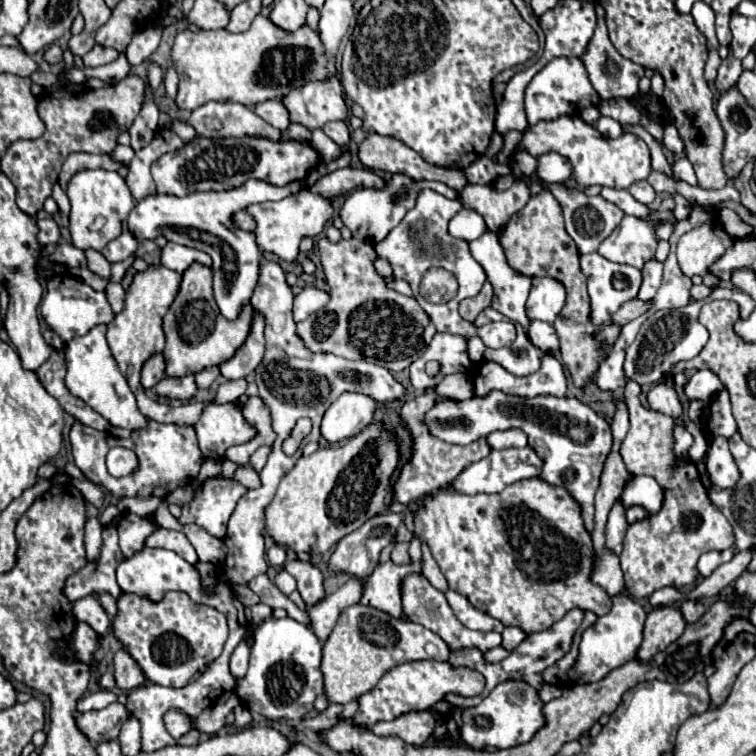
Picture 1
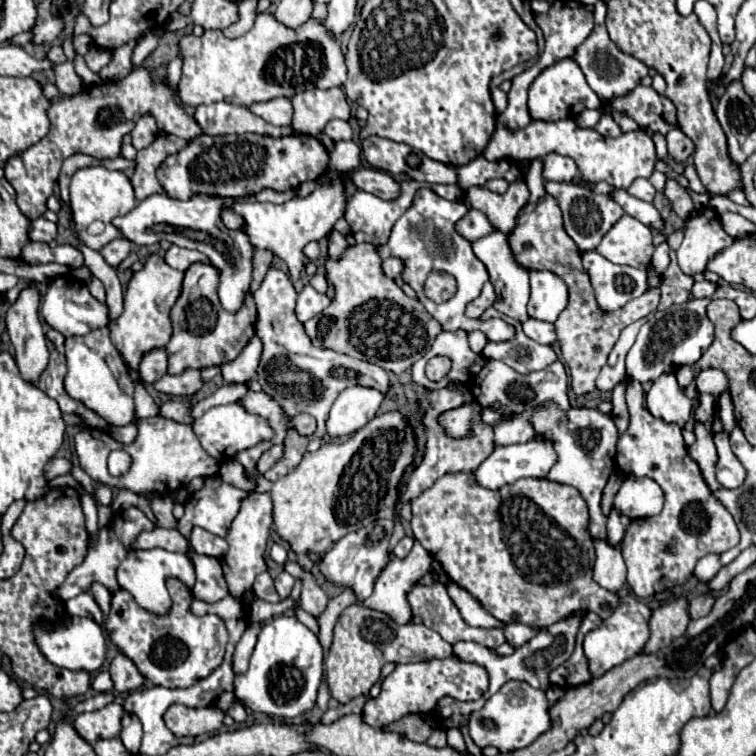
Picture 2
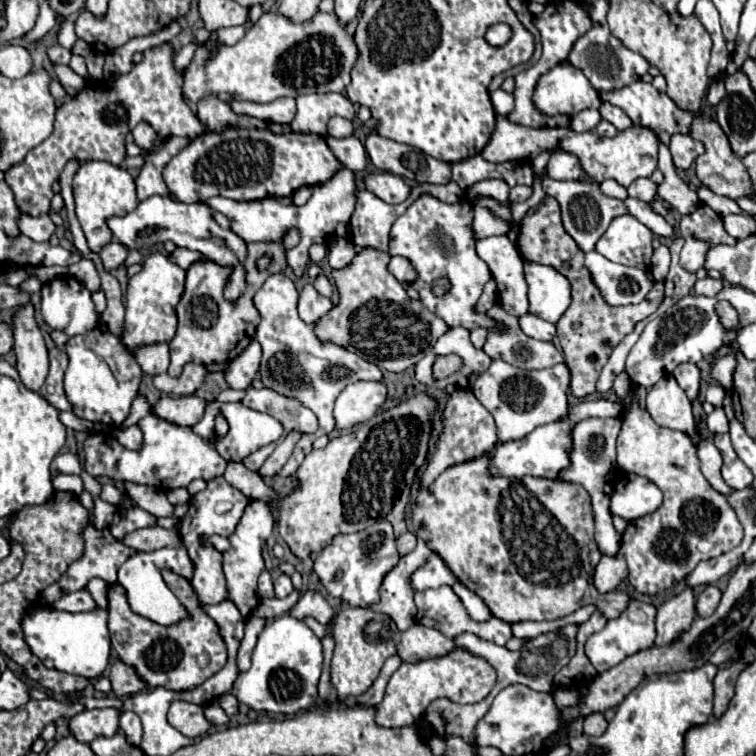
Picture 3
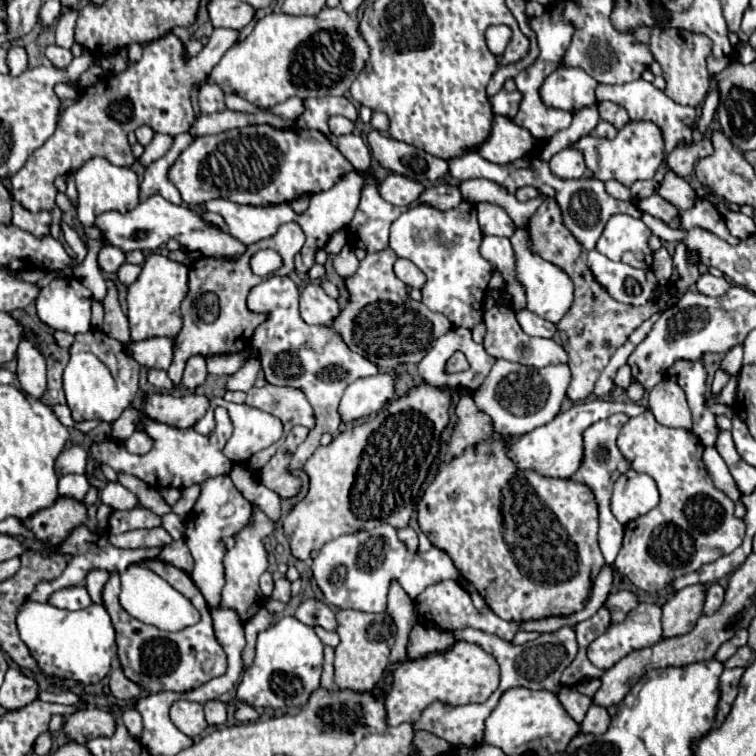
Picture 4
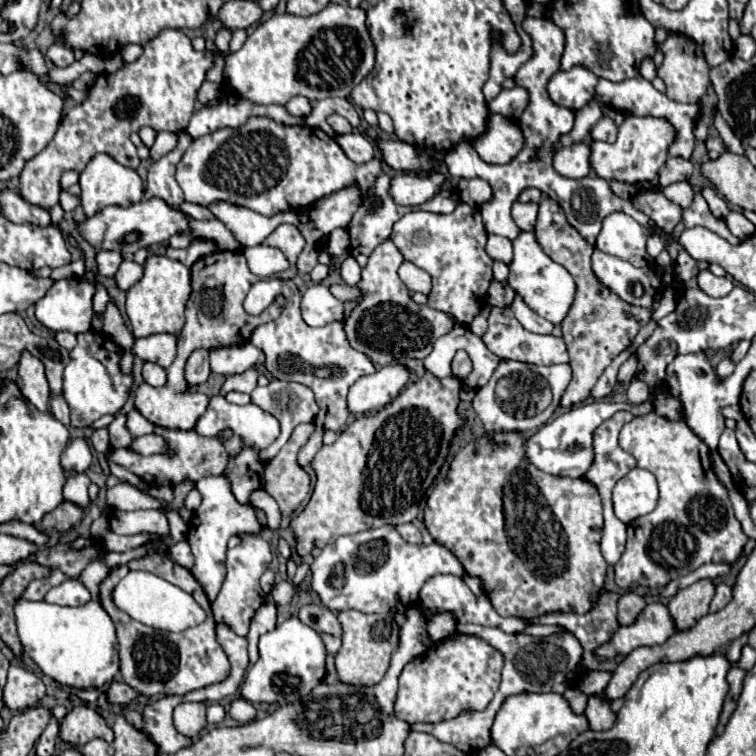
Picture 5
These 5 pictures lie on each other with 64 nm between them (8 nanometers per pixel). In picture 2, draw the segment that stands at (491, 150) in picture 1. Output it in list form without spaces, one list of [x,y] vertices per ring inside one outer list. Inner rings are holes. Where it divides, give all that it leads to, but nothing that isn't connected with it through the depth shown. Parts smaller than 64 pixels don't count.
[[[498,120],[496,130],[482,156],[492,162],[506,160],[506,158],[522,162],[522,160],[544,158],[550,152],[558,152],[558,154],[574,158],[586,184],[596,184],[600,180],[606,180],[608,184],[616,188],[628,188],[640,176],[650,178],[650,174],[654,172],[656,160],[658,160],[654,140],[642,128],[620,134],[618,138],[606,138],[606,136],[600,136],[592,128],[578,128],[574,120],[556,120],[556,122],[536,120],[530,126],[518,128],[518,130],[512,130],[504,126],[504,122]]]

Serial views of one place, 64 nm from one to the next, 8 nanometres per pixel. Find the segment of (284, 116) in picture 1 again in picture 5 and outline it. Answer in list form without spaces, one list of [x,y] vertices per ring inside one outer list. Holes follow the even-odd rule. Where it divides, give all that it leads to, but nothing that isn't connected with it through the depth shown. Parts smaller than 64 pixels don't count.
[[[296,96],[286,104],[286,110],[292,112],[294,116],[306,116],[310,108],[312,108],[312,102],[308,98],[304,98],[304,96]]]

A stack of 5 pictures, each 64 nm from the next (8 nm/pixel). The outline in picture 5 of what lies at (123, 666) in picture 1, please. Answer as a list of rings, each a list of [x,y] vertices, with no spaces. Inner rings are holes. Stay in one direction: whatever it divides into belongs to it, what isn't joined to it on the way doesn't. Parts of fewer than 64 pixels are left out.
[[[114,680],[114,682],[110,684],[106,696],[108,696],[108,702],[110,702],[110,704],[130,704],[138,694],[136,694],[136,690],[132,690],[128,684]]]

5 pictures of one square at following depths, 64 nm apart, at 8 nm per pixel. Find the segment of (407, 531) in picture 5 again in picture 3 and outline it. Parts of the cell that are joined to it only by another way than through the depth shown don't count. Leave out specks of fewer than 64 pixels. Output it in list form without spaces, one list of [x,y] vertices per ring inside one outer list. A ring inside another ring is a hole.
[[[404,532],[404,534],[400,534],[396,538],[396,544],[398,544],[400,554],[404,556],[404,554],[408,554],[408,552],[412,552],[416,548],[416,536],[412,532]]]

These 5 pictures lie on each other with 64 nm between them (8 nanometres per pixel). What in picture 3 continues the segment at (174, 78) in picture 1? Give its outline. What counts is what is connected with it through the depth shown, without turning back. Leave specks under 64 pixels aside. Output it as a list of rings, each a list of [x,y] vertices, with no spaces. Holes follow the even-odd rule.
[[[190,42],[190,44],[186,44],[186,46],[180,48],[180,52],[178,52],[176,58],[174,58],[174,62],[176,62],[176,70],[184,70],[184,68],[194,60],[196,48],[198,48],[198,44],[194,44],[194,42]]]

